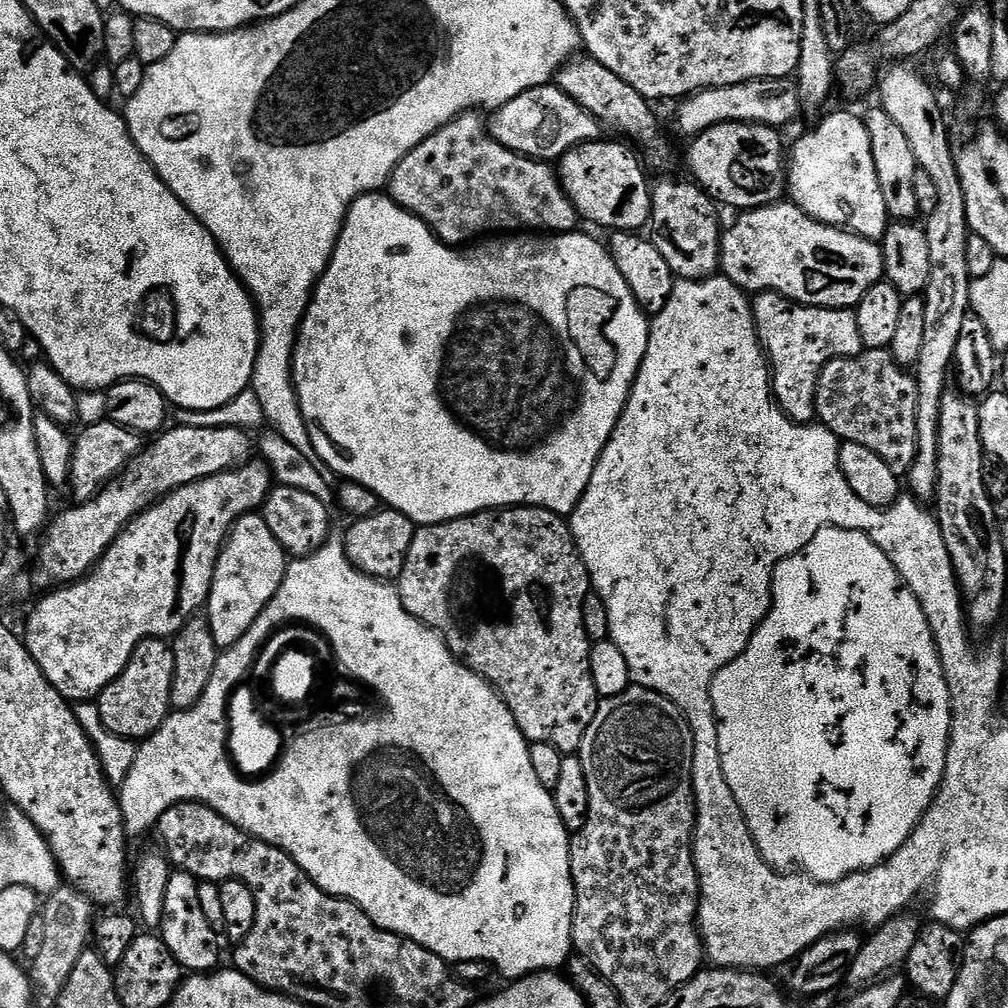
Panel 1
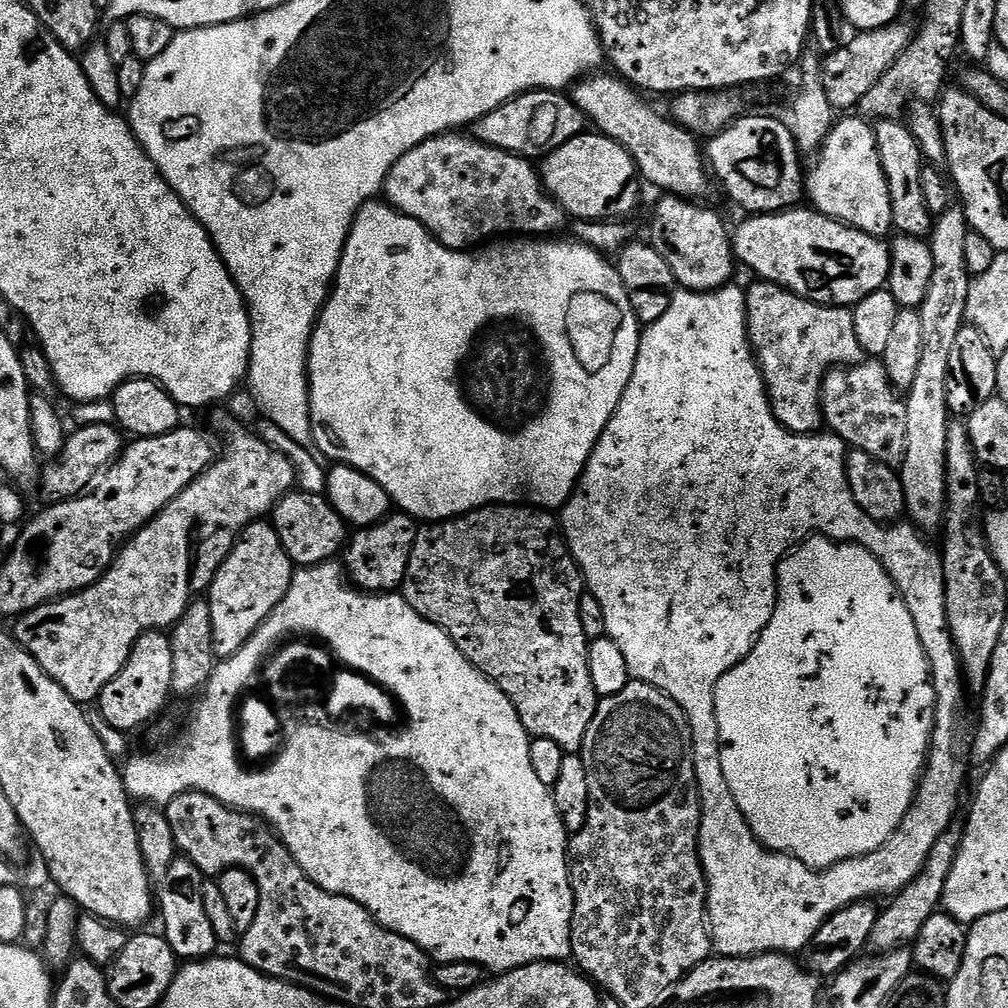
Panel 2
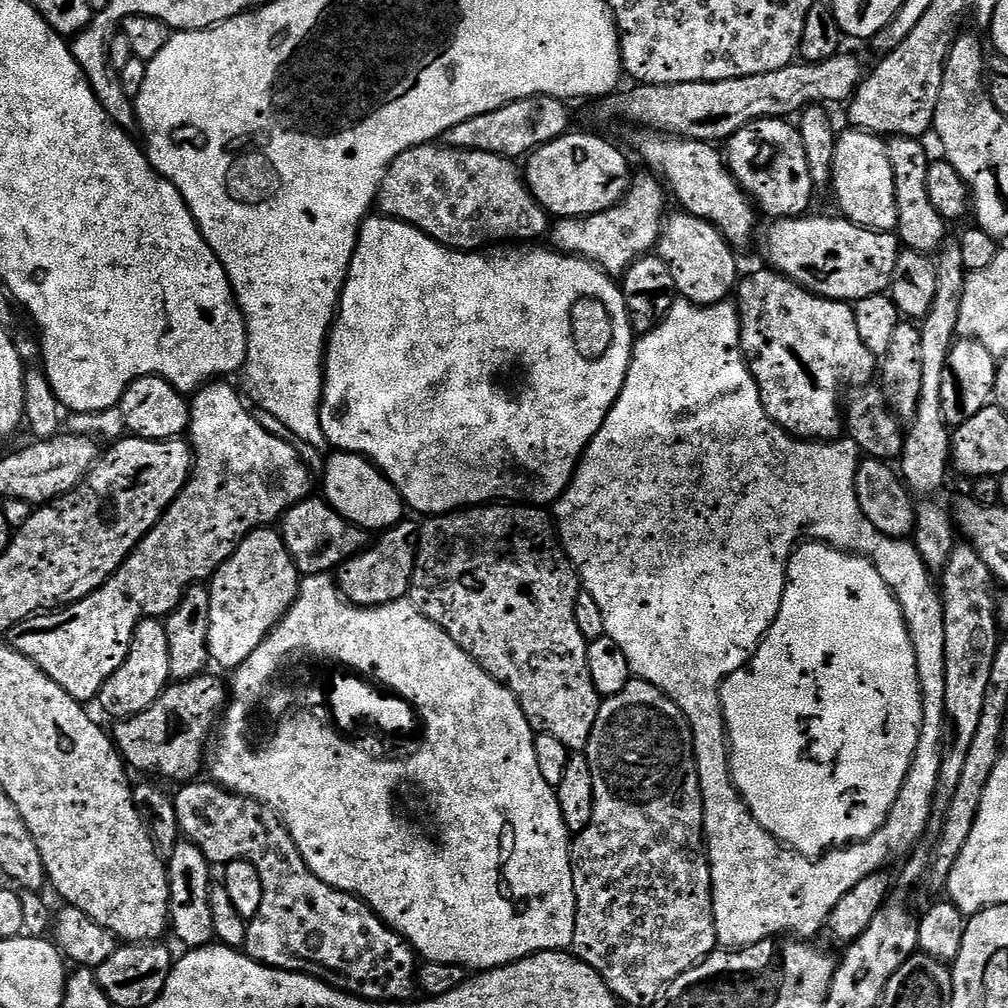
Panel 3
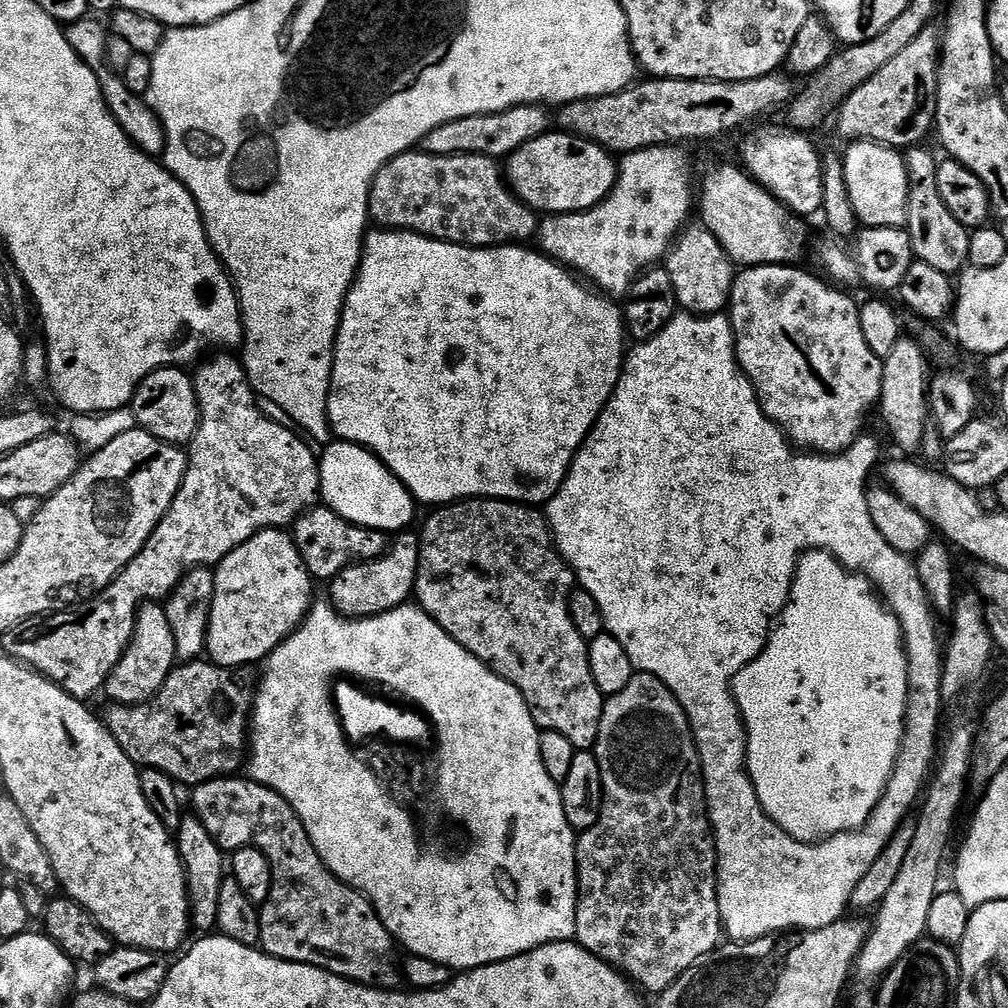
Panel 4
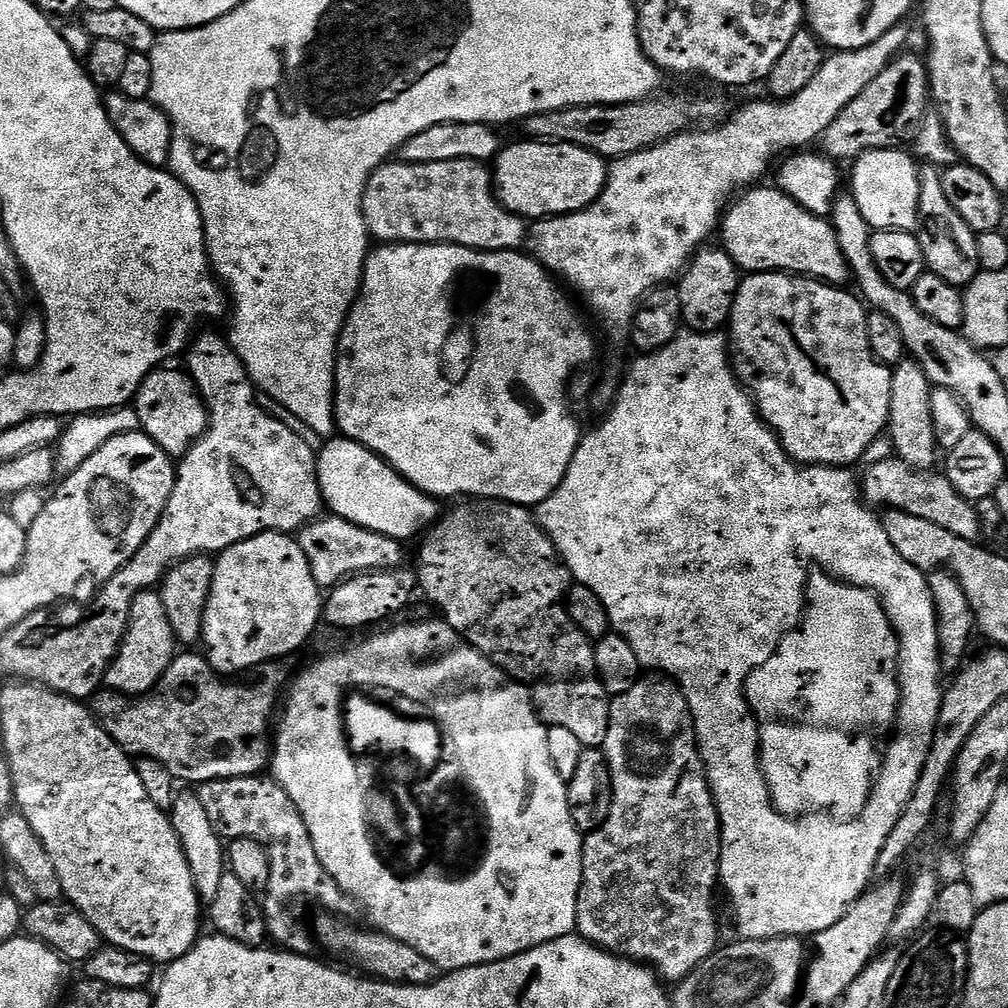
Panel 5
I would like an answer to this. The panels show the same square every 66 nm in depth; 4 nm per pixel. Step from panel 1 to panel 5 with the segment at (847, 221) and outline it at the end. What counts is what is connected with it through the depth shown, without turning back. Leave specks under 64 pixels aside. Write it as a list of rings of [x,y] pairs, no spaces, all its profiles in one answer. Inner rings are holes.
[[[899,148],[863,152],[851,165],[850,195],[858,202],[862,218],[866,218],[869,228],[873,230],[912,232],[917,227],[920,219],[920,168],[917,161],[906,153]]]

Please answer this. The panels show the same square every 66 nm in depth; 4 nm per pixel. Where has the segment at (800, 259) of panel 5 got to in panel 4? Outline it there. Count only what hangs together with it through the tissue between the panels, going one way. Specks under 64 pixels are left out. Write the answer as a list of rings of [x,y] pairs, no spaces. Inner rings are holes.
[[[716,164],[712,169],[709,170],[708,173],[705,174],[701,184],[700,181],[698,184],[698,216],[699,212],[702,218],[702,220],[700,220],[701,225],[714,234],[715,238],[718,239],[718,242],[722,244],[722,248],[726,250],[727,256],[731,258],[733,264],[738,268],[754,268],[758,265],[766,264],[787,264],[789,266],[795,265],[797,261],[799,261],[796,259],[798,259],[800,256],[800,247],[802,247],[803,244],[808,240],[808,232],[806,229],[804,229],[805,221],[801,219],[801,217],[798,217],[792,212],[788,211],[788,209],[785,208],[779,200],[773,200],[772,197],[768,195],[767,190],[765,190],[764,187],[752,179],[752,177],[748,175],[747,171],[740,166],[735,168],[735,166],[732,164]]]

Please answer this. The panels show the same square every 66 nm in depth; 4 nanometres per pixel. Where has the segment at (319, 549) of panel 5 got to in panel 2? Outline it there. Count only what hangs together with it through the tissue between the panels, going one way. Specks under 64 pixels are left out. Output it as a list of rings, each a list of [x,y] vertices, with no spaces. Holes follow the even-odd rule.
[[[293,490],[286,493],[272,509],[270,523],[293,565],[301,568],[325,564],[339,557],[346,544],[344,519],[333,510],[327,495],[319,492]]]

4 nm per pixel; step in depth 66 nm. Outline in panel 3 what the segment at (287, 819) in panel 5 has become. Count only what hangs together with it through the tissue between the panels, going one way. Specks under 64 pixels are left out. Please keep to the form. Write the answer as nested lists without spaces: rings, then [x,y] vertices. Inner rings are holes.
[[[215,782],[200,783],[185,783],[181,787],[184,789],[174,796],[183,839],[198,846],[209,865],[223,866],[235,860],[249,860],[258,870],[258,878],[262,878],[262,910],[258,910],[249,923],[243,951],[259,964],[287,972],[305,972],[307,976],[316,976],[364,1000],[411,1001],[418,988],[418,957],[411,946],[363,900],[322,882],[322,878],[312,873],[274,809],[249,796],[239,796]]]

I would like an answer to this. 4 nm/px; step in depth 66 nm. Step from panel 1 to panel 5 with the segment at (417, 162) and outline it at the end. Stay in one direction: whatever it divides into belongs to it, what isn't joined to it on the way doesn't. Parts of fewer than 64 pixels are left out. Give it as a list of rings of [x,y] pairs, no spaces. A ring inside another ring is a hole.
[[[479,160],[405,164],[385,162],[366,182],[362,214],[369,233],[384,244],[457,244],[480,252],[514,252],[525,247],[529,225],[496,199],[494,176],[487,163]]]

